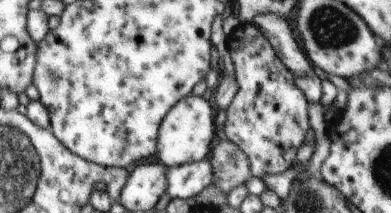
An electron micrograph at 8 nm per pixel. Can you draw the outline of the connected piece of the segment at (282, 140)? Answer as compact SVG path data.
M259 25L239 26L230 35L228 47L241 89L227 110L225 133L248 152L254 176L264 178L288 172L312 128L307 93L296 84L295 72L284 64L283 57Z

